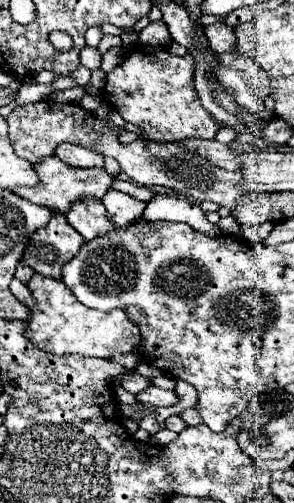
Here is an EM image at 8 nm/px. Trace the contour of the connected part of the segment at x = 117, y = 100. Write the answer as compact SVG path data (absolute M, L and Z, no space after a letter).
M142 47L106 75L102 93L124 121L142 127L144 139L150 141L176 141L184 137L214 139L222 129L198 99L192 55L176 57L164 47Z

